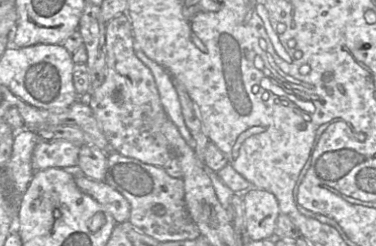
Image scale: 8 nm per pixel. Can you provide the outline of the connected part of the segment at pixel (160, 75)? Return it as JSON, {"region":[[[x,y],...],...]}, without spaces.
{"region":[[[137,48],[136,56],[152,72],[164,111],[175,124],[186,143],[194,149],[195,141],[184,122],[178,92],[171,78],[158,63]]]}

